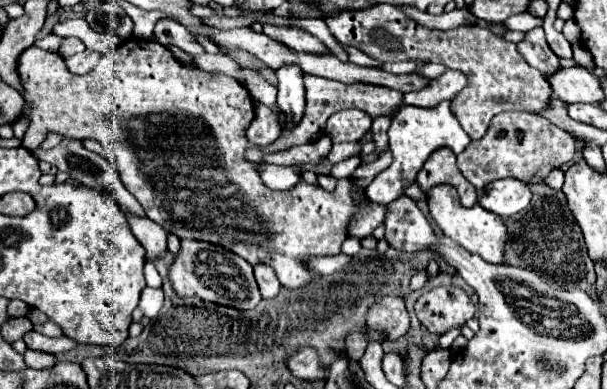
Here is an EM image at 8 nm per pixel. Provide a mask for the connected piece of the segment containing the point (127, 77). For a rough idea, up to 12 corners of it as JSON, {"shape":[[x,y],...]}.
{"shape":[[127,39],[87,75],[31,45],[31,121],[117,155],[179,239],[315,279],[359,211],[339,179],[267,189],[225,75]]}

